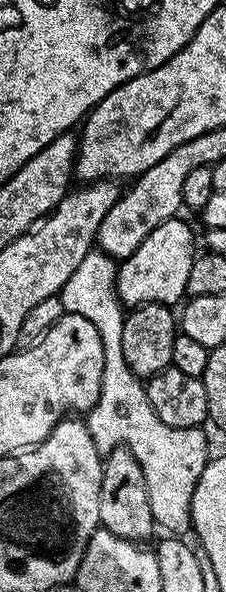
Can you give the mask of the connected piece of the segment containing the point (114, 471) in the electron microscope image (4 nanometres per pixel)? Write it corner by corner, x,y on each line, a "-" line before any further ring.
116,447
104,456
99,485
99,521
104,530
132,543
144,544
155,532
151,500
147,498
147,477
143,477
143,469
139,469
139,461
135,461
131,449

